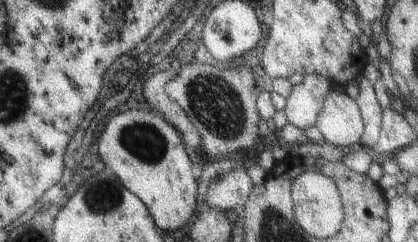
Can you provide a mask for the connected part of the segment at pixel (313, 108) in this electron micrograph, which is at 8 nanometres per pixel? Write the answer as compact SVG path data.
M315 73L303 75L302 82L286 96L282 111L287 122L300 129L314 126L328 90L326 78Z

